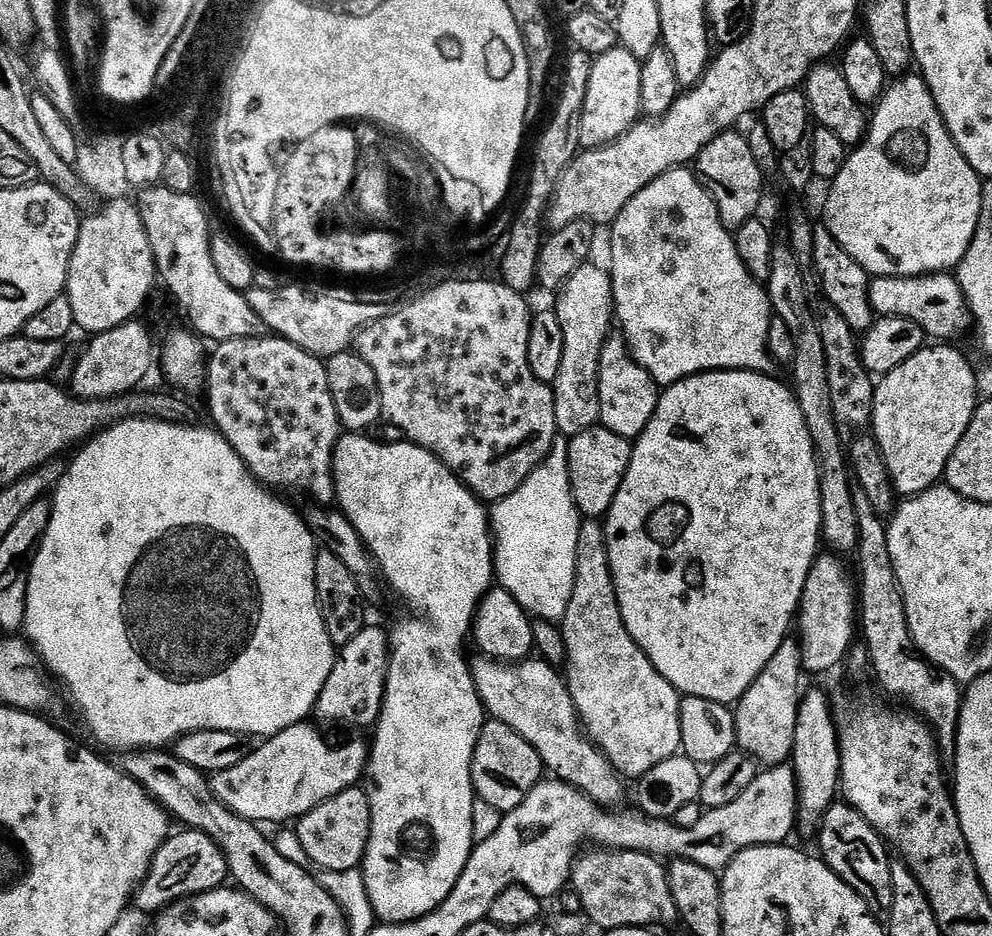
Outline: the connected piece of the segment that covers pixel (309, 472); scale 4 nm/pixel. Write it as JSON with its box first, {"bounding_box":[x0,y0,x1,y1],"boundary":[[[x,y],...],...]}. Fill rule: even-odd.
{"bounding_box":[206,334,342,506],"boundary":[[[275,334],[265,335],[254,340],[226,340],[215,345],[216,353],[211,353],[206,364],[206,393],[208,392],[208,408],[212,411],[211,423],[230,442],[230,446],[240,455],[242,462],[252,471],[252,475],[261,484],[272,490],[285,488],[288,492],[305,492],[312,496],[313,505],[328,506],[336,500],[336,477],[332,474],[332,453],[336,451],[336,444],[342,435],[342,425],[338,418],[338,410],[334,406],[334,398],[330,394],[330,382],[325,361],[319,356],[311,356],[306,350],[294,346],[288,340],[282,340]]]}

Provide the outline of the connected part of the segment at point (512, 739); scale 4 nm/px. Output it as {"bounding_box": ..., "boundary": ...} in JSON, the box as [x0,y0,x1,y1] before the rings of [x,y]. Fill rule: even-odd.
{"bounding_box":[472,719,546,813],"boundary":[[[489,719],[480,731],[478,746],[474,750],[472,759],[472,786],[476,790],[477,797],[500,813],[506,813],[522,806],[526,794],[534,790],[534,786],[540,783],[546,769],[540,761],[540,755],[510,726],[506,726],[501,720]]]}

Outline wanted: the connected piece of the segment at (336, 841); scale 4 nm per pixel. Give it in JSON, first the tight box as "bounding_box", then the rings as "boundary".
{"bounding_box":[294,786,371,872],"boundary":[[[357,786],[342,790],[334,794],[334,798],[310,809],[306,815],[295,821],[294,831],[298,834],[298,842],[302,842],[302,850],[306,850],[313,866],[345,872],[363,865],[371,825],[368,793],[363,787]]]}

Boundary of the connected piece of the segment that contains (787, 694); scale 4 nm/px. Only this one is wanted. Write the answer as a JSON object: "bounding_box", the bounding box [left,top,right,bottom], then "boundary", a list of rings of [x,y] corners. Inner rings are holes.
{"bounding_box":[734,638,804,766],"boundary":[[[789,638],[778,646],[778,654],[766,662],[766,670],[758,674],[758,678],[746,690],[744,697],[738,701],[734,708],[736,717],[736,742],[739,751],[748,753],[749,756],[764,766],[780,766],[792,755],[794,748],[794,730],[798,722],[798,710],[802,699],[802,687],[800,688],[800,676],[804,663],[800,657],[800,641],[796,638]]]}

